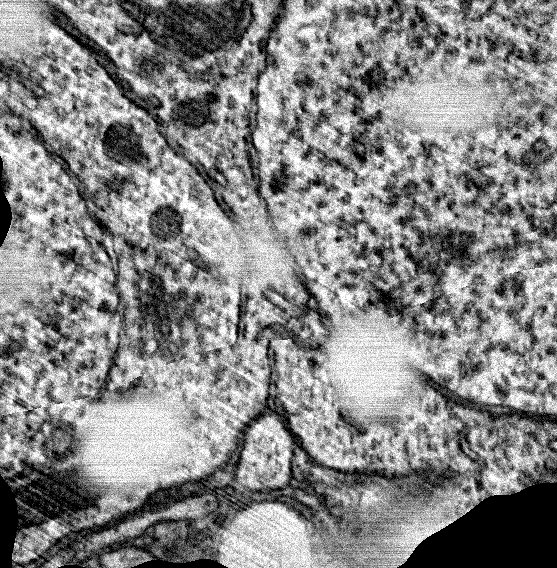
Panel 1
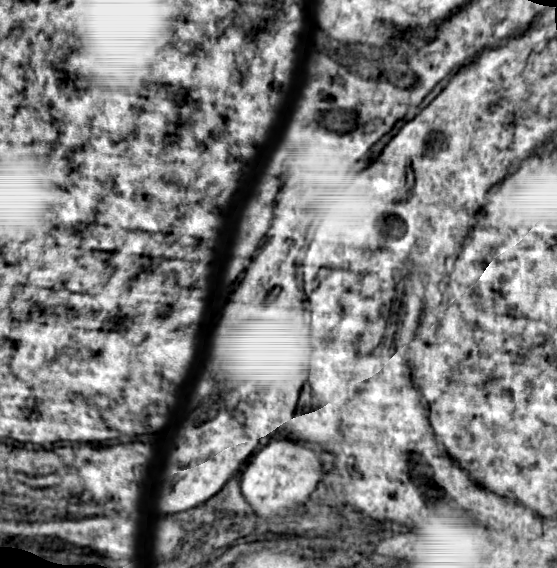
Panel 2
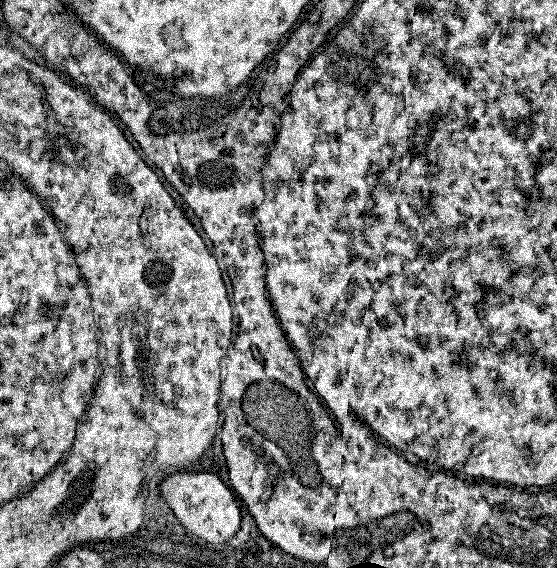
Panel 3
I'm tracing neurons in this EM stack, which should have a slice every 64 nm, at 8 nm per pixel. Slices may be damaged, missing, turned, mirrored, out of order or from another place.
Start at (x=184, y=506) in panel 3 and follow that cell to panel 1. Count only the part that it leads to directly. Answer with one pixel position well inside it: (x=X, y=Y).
(x=265, y=462)

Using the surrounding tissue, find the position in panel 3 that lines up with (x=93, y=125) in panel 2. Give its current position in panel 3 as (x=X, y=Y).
(x=502, y=164)

